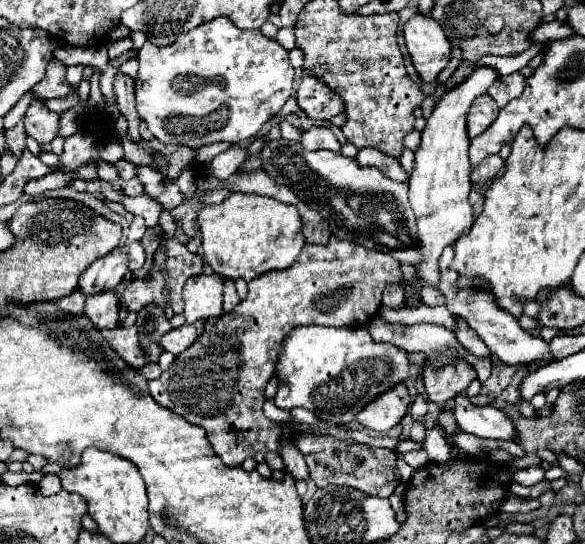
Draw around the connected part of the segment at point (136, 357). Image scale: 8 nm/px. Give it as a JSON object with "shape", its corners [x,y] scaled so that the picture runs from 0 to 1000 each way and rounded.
{"shape":[[[226,597],[219,605],[212,601],[198,601],[198,605],[174,605],[174,616],[185,631],[191,631],[191,638],[198,642],[198,649],[205,649],[205,656],[212,664],[219,664],[219,671],[226,671],[229,678],[239,678],[253,667],[239,623],[236,623],[236,601]]]}

